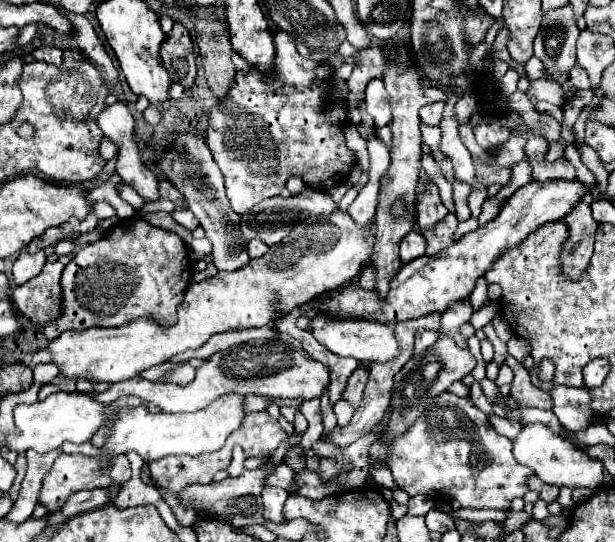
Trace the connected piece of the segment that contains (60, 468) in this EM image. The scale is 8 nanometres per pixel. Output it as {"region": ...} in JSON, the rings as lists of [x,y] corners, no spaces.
{"region":[[[59,453],[59,457],[55,459],[51,471],[45,475],[43,485],[41,485],[41,495],[39,495],[39,503],[47,507],[49,513],[53,513],[55,509],[59,509],[63,505],[63,501],[75,493],[75,491],[83,491],[83,489],[95,489],[95,487],[109,487],[109,485],[121,485],[131,477],[131,469],[129,469],[129,461],[127,455],[123,453],[123,457],[115,457],[111,473],[99,473],[99,459],[93,457],[85,457],[85,455],[67,455],[67,453]]]}

